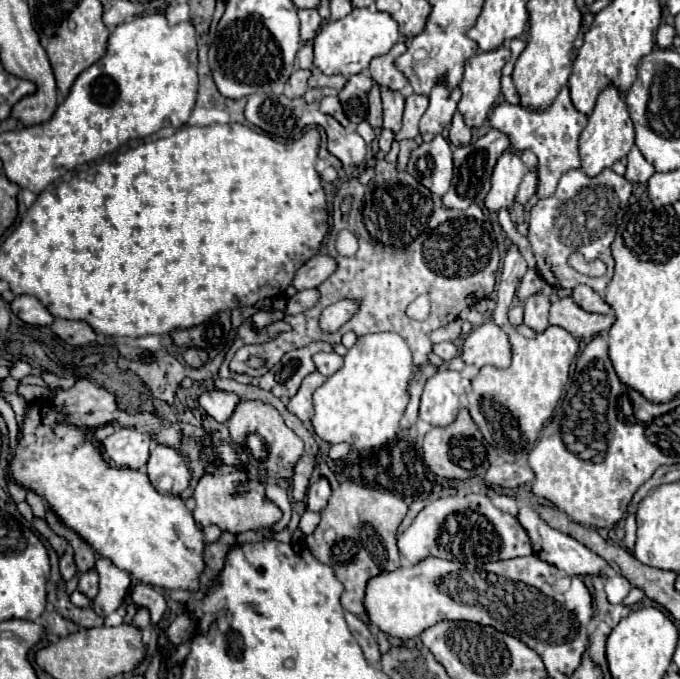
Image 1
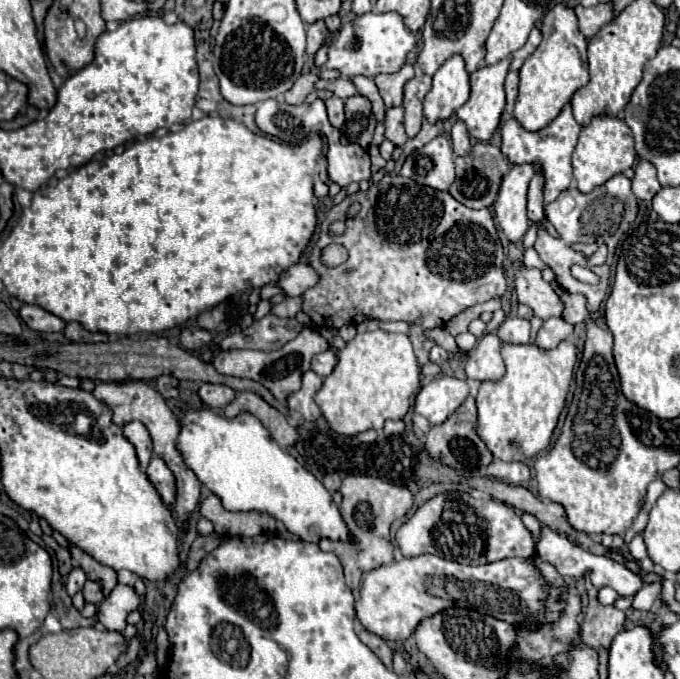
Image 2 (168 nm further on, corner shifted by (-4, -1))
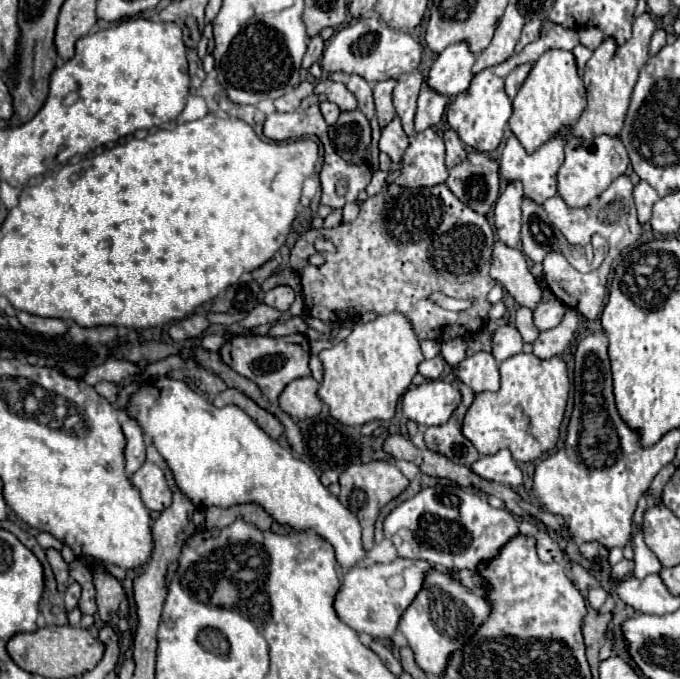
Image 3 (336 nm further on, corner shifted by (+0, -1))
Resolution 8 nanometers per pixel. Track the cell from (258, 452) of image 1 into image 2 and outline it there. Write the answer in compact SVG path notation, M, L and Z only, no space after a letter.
M180 405L180 409L176 449L198 481L214 493L228 511L266 511L306 543L320 543L324 537L330 541L356 543L332 495L290 453L280 449L254 415L240 413L228 419L206 407L192 409Z

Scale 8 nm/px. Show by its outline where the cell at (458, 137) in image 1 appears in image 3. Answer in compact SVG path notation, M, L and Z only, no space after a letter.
M448 129L444 133L444 143L446 143L446 165L448 167L454 167L456 163L460 163L460 161L466 159L466 155L468 155L466 153L466 147L460 141L460 137L456 135L456 131Z

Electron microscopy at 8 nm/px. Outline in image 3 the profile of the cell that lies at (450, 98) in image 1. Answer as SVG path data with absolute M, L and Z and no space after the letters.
M456 43L446 47L434 61L428 73L428 87L446 97L456 97L464 93L472 79L472 65L476 55L470 53L466 43Z

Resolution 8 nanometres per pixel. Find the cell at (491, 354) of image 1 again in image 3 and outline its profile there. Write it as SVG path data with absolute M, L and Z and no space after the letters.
M478 351L466 357L458 365L458 379L466 383L474 393L480 391L498 391L500 389L500 373L498 361L492 353Z

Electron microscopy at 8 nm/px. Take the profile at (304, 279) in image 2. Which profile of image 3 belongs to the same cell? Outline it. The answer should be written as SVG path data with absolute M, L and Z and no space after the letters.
M276 285L264 295L264 303L280 311L288 311L292 301L294 301L294 289L290 285Z

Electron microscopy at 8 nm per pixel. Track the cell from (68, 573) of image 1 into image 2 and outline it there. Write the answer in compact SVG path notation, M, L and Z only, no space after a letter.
M80 567L72 569L72 571L70 571L70 575L68 575L68 579L66 579L68 595L72 597L74 593L78 593L78 591L84 587L84 583L86 583L86 575L84 575L84 571L82 571Z

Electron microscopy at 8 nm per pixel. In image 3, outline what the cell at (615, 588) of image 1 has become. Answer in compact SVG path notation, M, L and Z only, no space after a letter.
M594 587L594 589L590 589L590 593L588 593L588 603L590 603L594 609L600 609L600 607L604 605L606 597L608 597L608 593L606 593L602 587Z

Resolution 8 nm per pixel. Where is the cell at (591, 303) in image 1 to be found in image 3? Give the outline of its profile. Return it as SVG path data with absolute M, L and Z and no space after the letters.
M550 297L550 301L540 303L540 305L534 309L534 323L536 323L536 327L542 329L542 331L556 327L556 325L562 321L566 309L568 309L568 307L566 307L562 301L558 301L556 297Z

